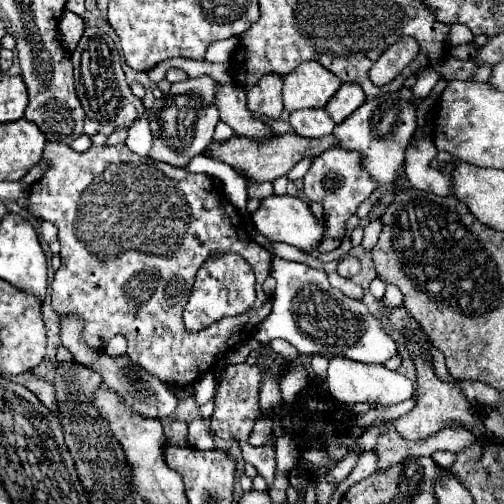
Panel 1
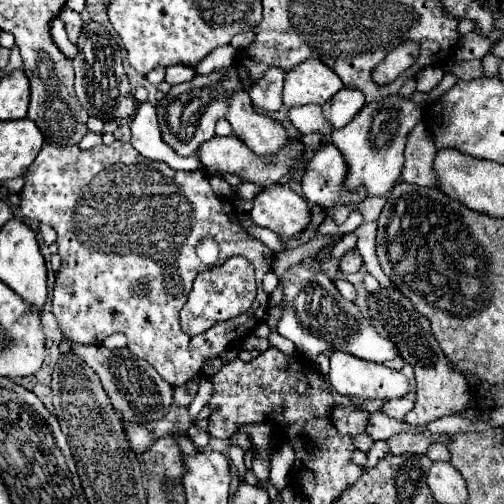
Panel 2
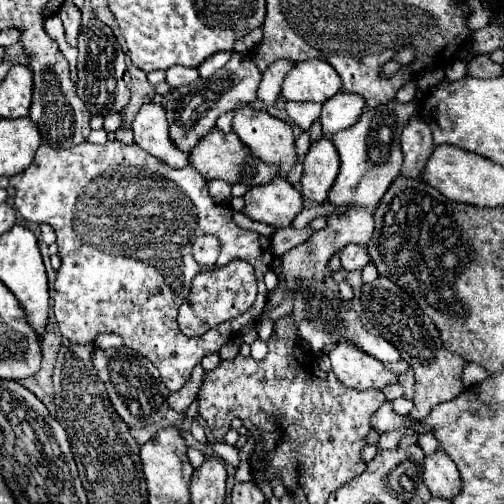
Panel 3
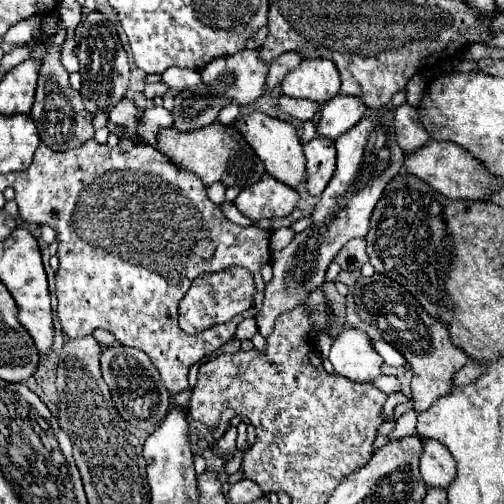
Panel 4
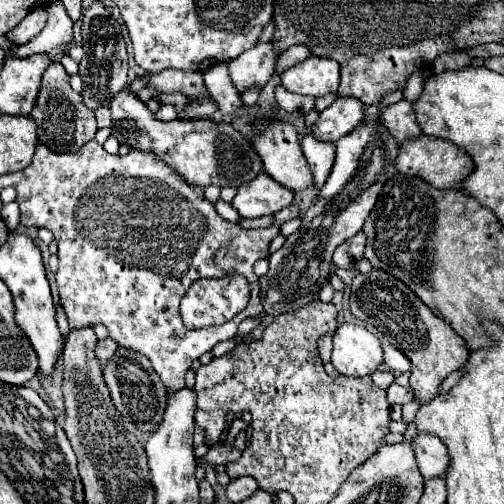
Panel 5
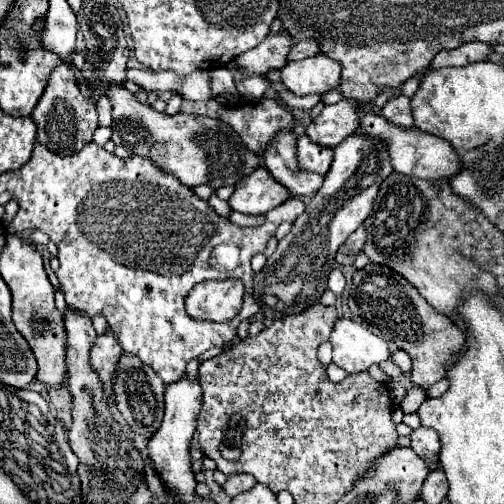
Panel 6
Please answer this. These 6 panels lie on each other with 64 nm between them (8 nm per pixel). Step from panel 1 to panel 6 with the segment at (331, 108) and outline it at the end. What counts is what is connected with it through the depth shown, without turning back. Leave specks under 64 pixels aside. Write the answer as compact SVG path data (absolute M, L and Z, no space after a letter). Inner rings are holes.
M342 98L340 102L326 106L320 112L320 116L306 128L306 134L312 138L312 142L334 148L348 134L354 134L358 128L358 102Z

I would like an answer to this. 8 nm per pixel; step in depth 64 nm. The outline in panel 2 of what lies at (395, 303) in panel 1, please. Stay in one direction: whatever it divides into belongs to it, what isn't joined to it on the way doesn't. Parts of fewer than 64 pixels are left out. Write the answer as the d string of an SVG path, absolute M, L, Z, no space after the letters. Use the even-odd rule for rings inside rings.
M364 222L360 228L354 230L354 234L358 236L358 252L364 256L368 272L372 272L383 287L391 289L395 286L389 278L386 278L382 268L378 266L378 260L374 254L376 252L376 228L378 228L376 222Z

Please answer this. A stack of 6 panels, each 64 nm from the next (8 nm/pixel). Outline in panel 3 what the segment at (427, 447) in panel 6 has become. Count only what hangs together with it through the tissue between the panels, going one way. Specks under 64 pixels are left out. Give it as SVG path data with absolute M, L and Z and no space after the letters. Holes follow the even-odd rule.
M436 452L426 456L424 462L424 484L432 496L452 500L462 490L462 480L456 464L446 452Z

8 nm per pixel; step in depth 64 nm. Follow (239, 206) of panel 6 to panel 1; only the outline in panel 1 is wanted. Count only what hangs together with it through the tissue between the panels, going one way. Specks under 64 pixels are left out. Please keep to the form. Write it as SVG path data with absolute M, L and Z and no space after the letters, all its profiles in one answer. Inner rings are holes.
M268 196L262 200L262 206L252 214L256 230L272 242L284 242L296 246L302 252L312 252L324 240L324 226L314 218L308 204L292 196Z

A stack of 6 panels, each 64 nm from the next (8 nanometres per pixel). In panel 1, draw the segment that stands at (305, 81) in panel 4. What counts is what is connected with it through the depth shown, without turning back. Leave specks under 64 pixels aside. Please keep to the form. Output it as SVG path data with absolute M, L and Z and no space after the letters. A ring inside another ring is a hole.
M302 62L284 76L284 108L288 112L322 108L340 88L340 78L316 62Z

